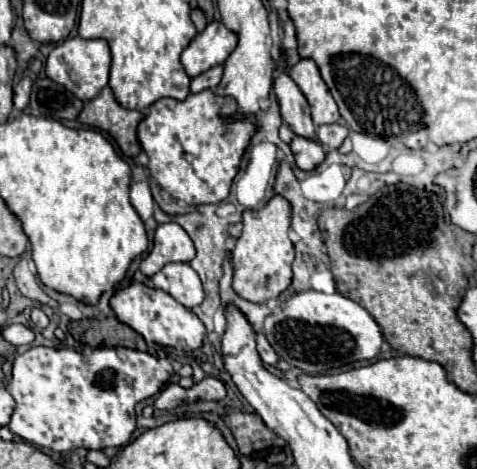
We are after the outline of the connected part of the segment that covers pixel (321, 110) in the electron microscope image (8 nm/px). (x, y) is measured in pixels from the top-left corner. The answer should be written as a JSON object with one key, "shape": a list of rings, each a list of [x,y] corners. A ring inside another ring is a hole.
{"shape":[[[310,58],[296,62],[288,70],[288,74],[296,82],[300,92],[306,96],[310,110],[312,110],[312,120],[316,126],[332,124],[332,122],[340,120],[338,106],[336,106],[334,98],[330,96],[324,80],[318,76],[318,68]]]}

